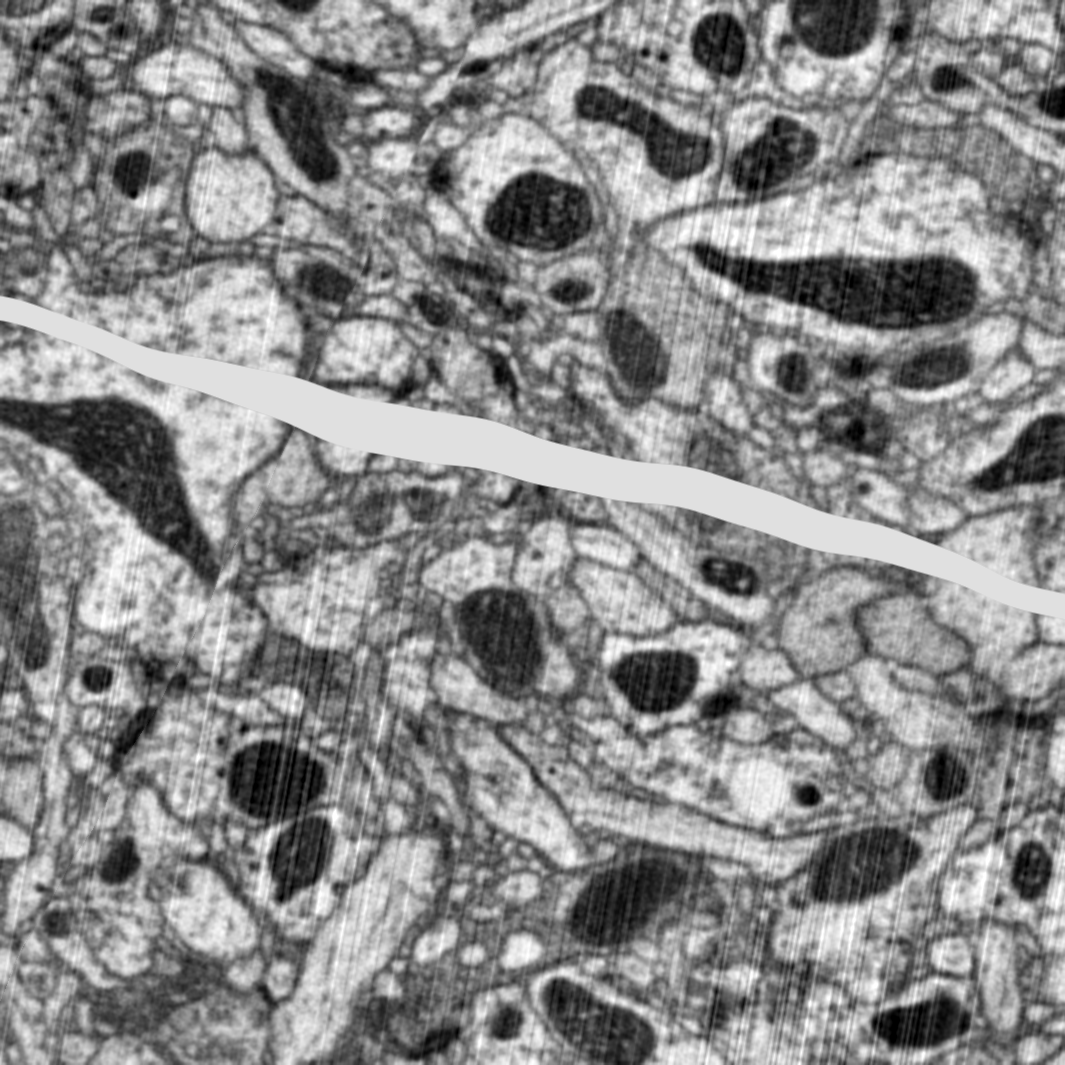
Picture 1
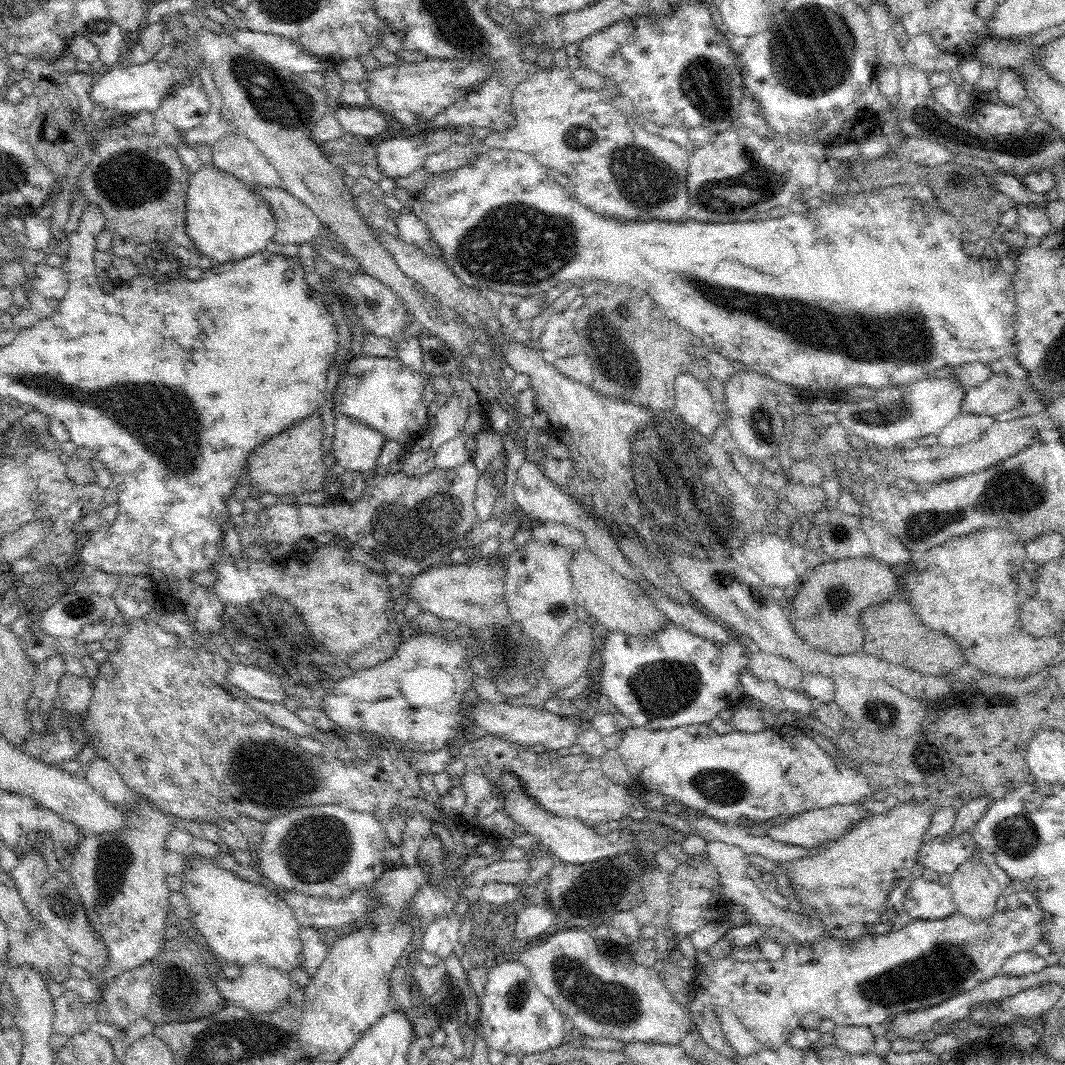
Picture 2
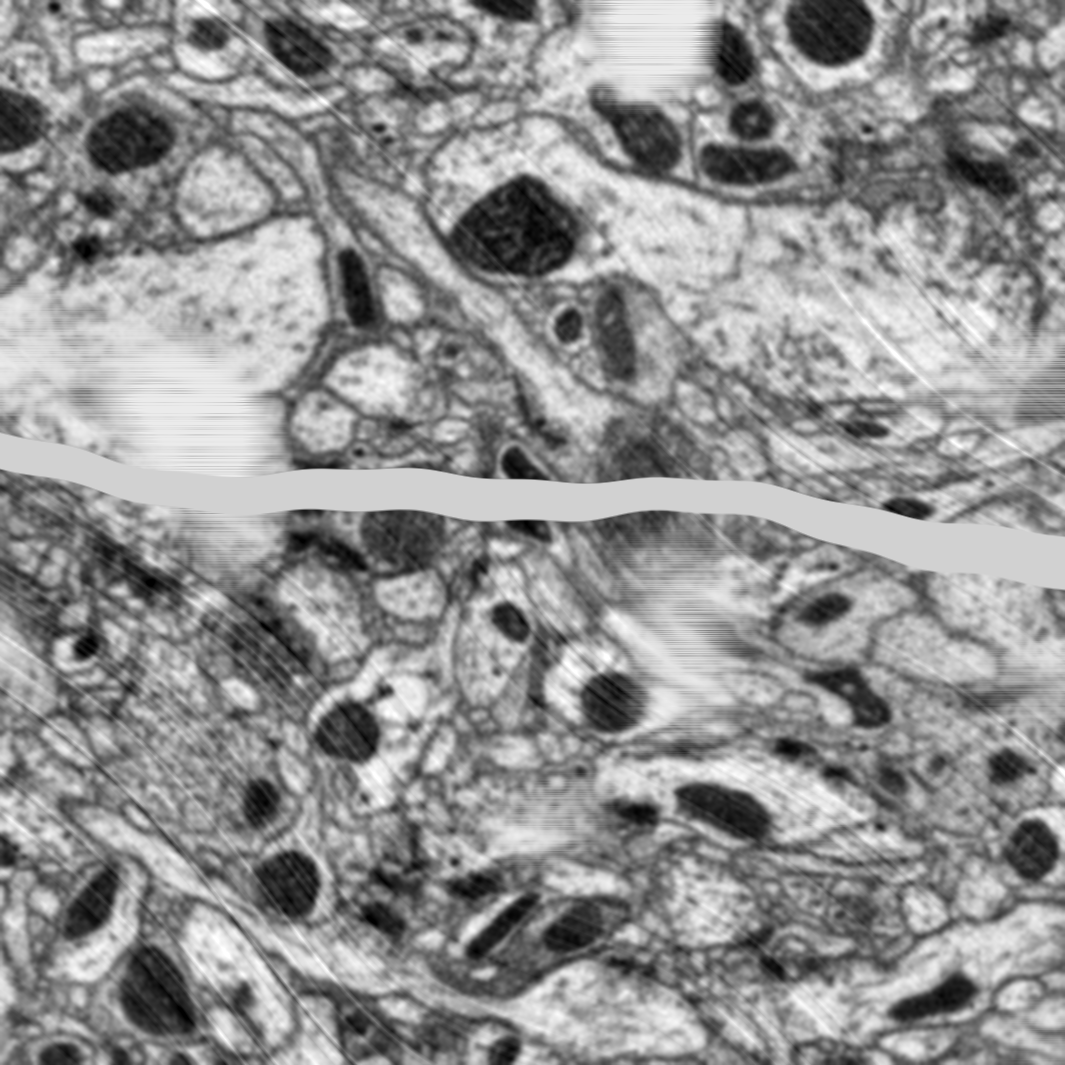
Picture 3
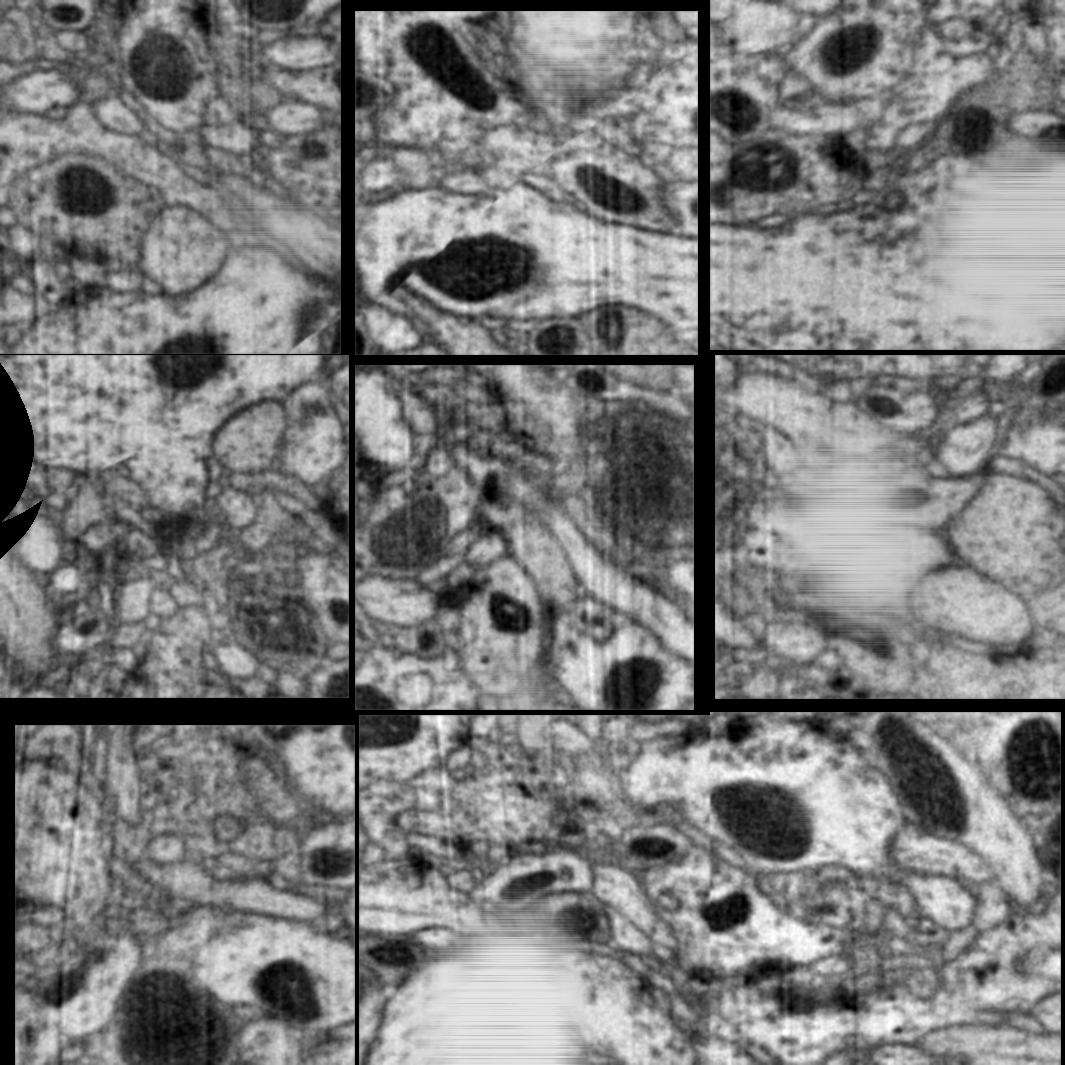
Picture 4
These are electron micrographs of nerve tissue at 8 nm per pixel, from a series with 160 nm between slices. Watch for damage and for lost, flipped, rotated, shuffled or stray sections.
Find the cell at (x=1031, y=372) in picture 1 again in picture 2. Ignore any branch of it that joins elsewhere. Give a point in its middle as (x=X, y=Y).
(x=964, y=429)

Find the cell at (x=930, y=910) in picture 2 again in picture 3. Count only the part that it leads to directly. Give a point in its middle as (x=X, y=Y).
(x=922, y=910)

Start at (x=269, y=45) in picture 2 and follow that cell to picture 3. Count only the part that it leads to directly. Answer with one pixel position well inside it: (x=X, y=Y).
(x=345, y=14)

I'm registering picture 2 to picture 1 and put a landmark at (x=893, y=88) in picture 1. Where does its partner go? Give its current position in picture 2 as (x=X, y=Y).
(x=866, y=127)

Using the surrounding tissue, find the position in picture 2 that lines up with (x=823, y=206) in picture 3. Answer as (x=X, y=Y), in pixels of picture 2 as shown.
(x=810, y=217)

